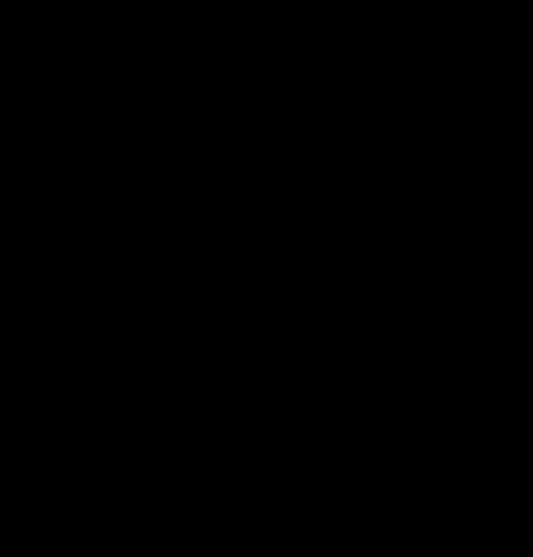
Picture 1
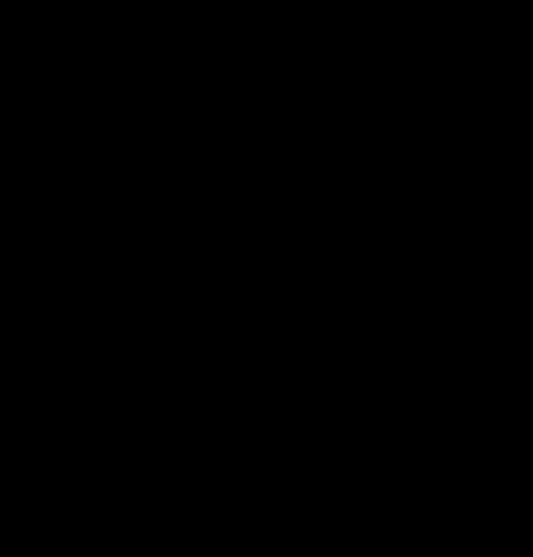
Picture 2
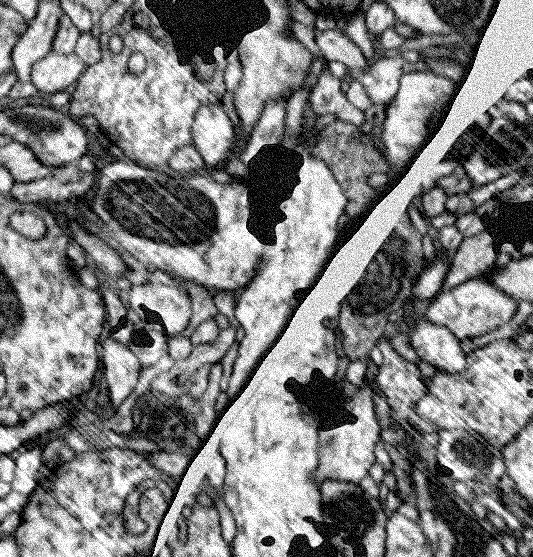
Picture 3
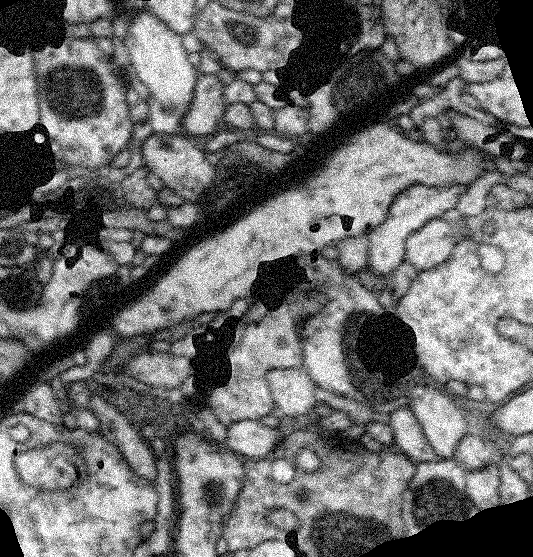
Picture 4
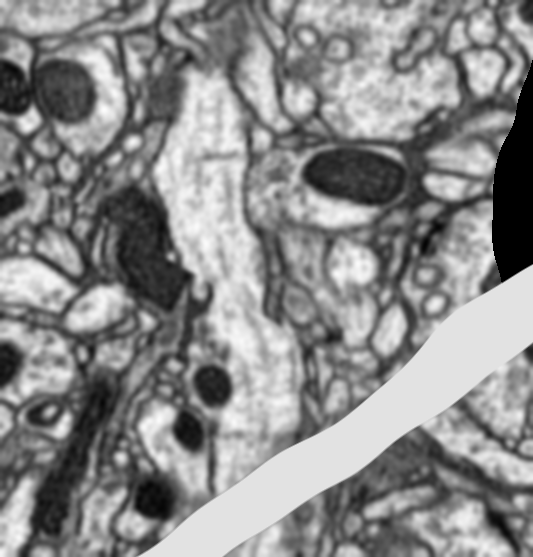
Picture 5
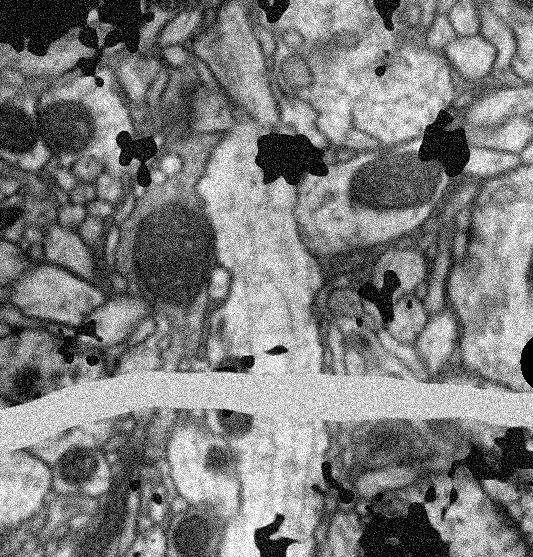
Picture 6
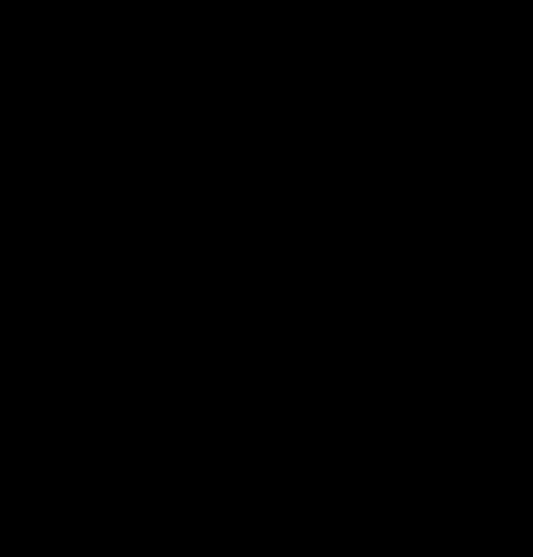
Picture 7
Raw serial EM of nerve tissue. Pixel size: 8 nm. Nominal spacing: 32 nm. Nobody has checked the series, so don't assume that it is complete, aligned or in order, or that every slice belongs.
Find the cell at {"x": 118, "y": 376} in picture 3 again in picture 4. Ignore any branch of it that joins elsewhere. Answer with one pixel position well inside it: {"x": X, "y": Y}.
{"x": 251, "y": 438}

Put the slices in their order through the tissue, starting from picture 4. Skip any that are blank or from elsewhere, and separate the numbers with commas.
4, 5, 6, 3

